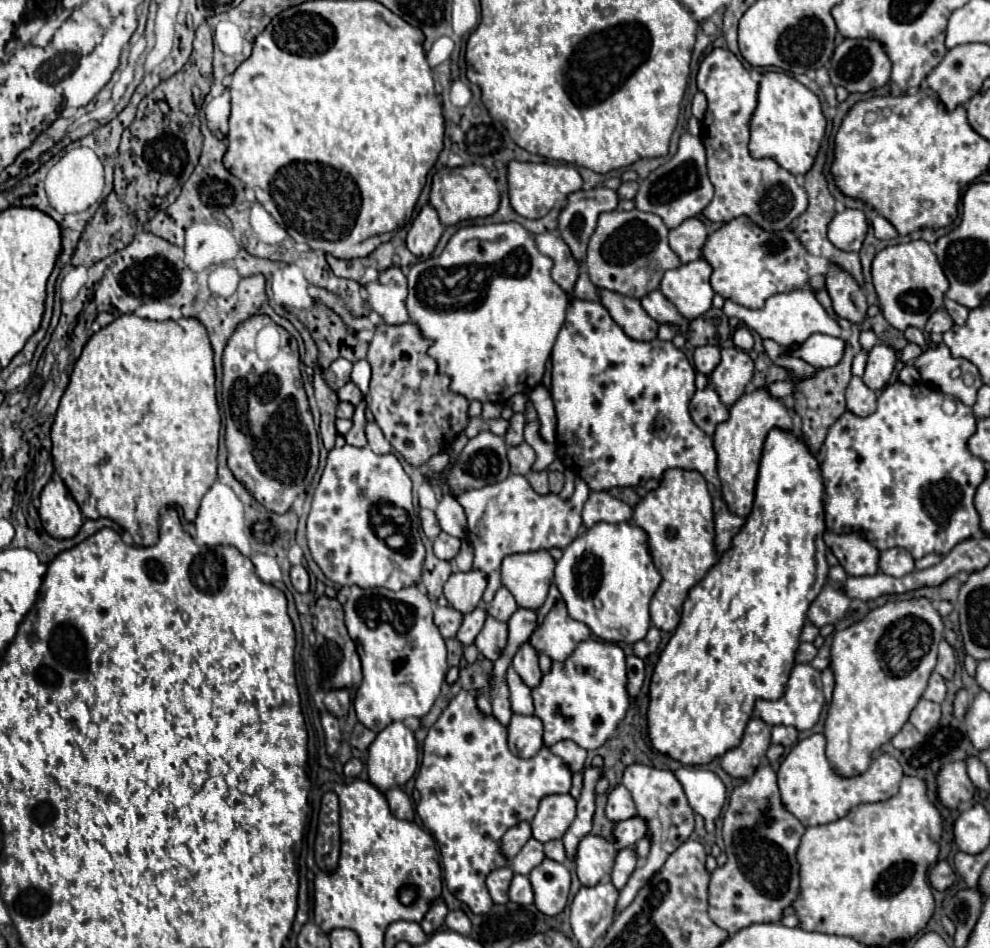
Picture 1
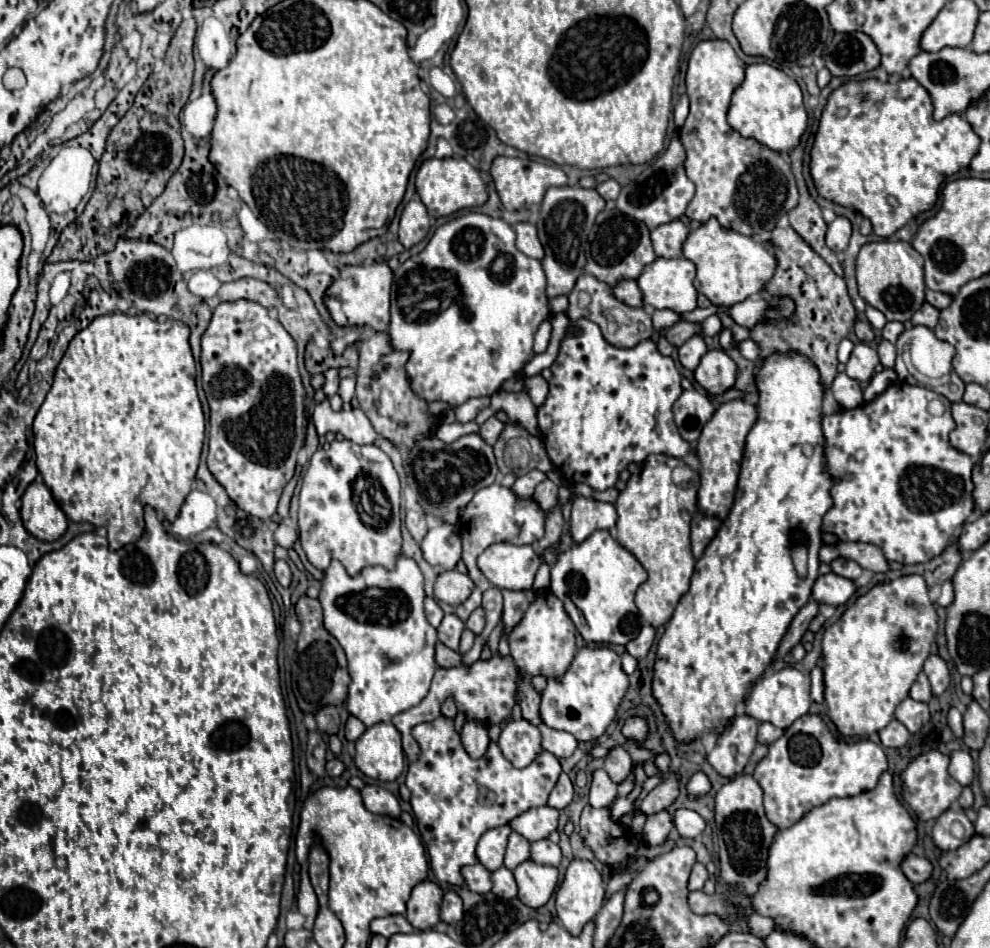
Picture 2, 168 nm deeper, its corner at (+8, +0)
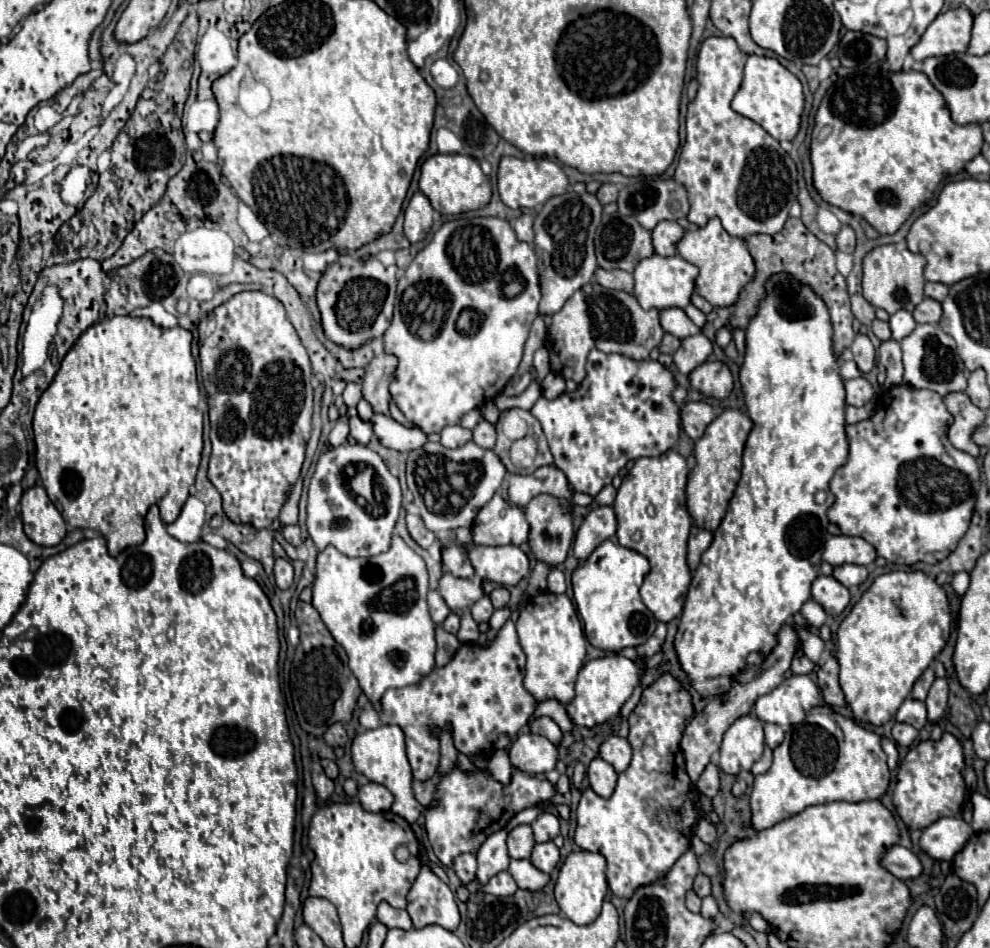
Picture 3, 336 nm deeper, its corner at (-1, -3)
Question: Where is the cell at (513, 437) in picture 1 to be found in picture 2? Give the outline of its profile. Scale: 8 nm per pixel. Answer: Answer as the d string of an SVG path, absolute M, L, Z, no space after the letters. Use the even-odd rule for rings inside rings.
M490 417L484 425L480 425L478 435L480 435L488 445L494 445L502 429L504 429L504 423L500 423L496 417Z

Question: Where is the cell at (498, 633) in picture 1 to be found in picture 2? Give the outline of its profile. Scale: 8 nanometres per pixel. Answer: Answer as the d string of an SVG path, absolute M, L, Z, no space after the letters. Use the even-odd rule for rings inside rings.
M482 607L474 609L474 613L472 613L472 615L468 617L468 621L466 621L466 627L468 627L470 631L474 631L476 635L482 633L482 629L484 629L484 609L482 609Z

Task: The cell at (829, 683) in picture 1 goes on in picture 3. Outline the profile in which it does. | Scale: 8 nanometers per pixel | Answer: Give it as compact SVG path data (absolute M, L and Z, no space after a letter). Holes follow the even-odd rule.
M835 658L827 660L825 666L819 668L819 672L817 672L817 685L829 706L843 706L845 704L843 692L837 682L837 672L839 672L839 666L837 666Z

